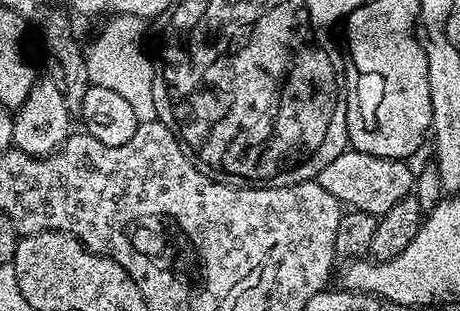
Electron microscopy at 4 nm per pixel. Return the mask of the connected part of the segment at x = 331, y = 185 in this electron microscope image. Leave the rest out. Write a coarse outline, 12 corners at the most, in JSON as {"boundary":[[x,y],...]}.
{"boundary":[[346,149],[315,182],[379,217],[410,198],[404,159]]}

